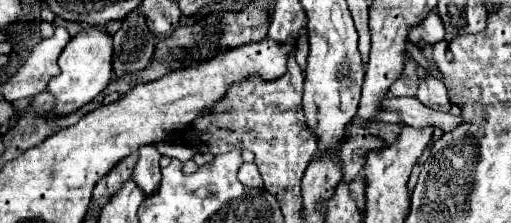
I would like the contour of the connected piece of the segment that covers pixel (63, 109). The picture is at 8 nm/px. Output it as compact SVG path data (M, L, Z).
M92 28L92 32L84 32L84 36L76 36L68 42L58 58L58 66L62 66L60 76L54 76L46 92L50 92L56 102L52 106L52 116L68 116L80 110L84 104L90 104L112 78L112 38L100 28Z

